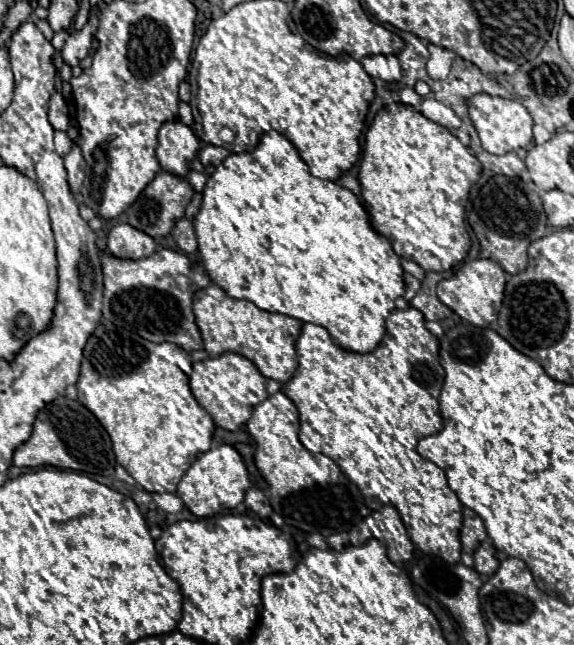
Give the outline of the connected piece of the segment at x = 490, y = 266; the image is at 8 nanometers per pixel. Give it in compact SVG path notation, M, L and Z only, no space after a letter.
M487 258L463 262L461 268L451 278L445 278L437 284L439 300L445 306L449 306L455 314L459 314L463 320L479 328L485 328L497 322L497 314L503 304L503 292L505 292L505 270L497 262Z

